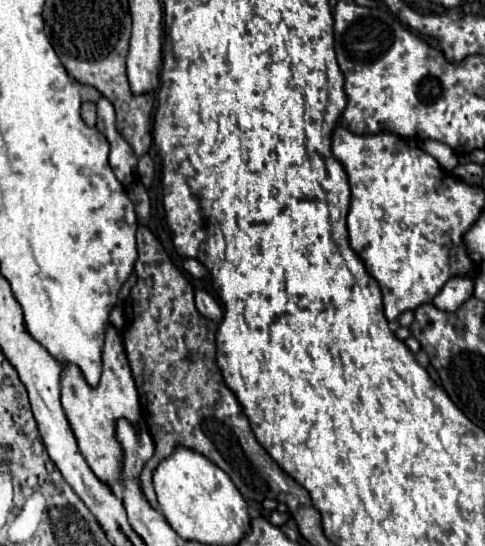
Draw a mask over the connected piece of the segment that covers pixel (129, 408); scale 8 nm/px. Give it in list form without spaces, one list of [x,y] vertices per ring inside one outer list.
[[[114,326],[106,330],[106,344],[104,344],[104,372],[100,378],[98,388],[90,388],[82,376],[82,372],[68,364],[62,372],[62,406],[78,440],[78,448],[88,462],[90,470],[96,474],[98,480],[114,488],[120,484],[120,472],[124,462],[124,450],[116,438],[116,422],[118,418],[126,418],[132,426],[140,422],[140,404],[138,404],[138,390],[122,348],[122,338]]]

